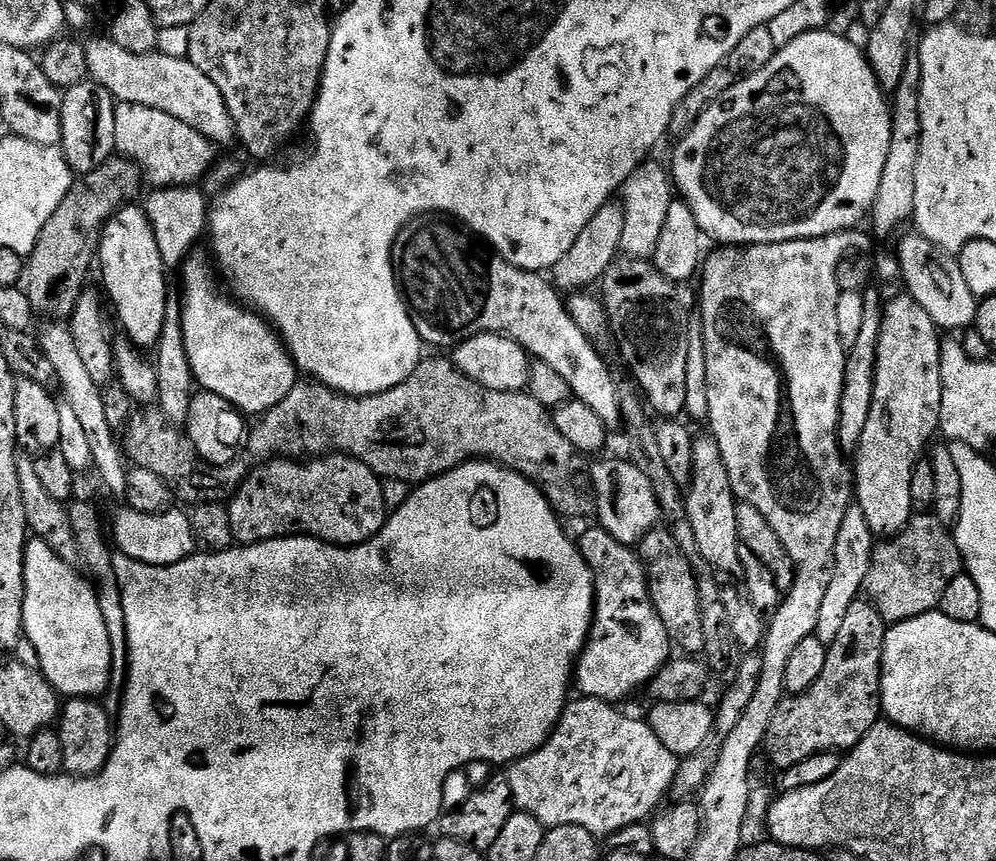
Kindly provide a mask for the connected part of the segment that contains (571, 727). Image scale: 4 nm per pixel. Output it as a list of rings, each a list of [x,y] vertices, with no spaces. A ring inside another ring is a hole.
[[[587,698],[573,699],[571,703],[565,707],[564,713],[560,716],[560,721],[556,723],[556,728],[548,735],[547,742],[538,750],[531,752],[529,756],[523,756],[521,760],[516,761],[515,764],[507,769],[506,775],[510,782],[513,805],[515,805],[519,811],[538,818],[538,822],[542,822],[545,829],[557,828],[558,826],[586,826],[586,830],[590,830],[598,838],[607,838],[611,836],[613,832],[622,830],[626,826],[647,821],[649,817],[665,803],[665,801],[663,802],[664,795],[666,795],[667,792],[671,793],[673,791],[676,782],[678,757],[670,754],[670,750],[666,750],[666,746],[660,741],[658,734],[654,734],[652,727],[643,719],[635,720],[634,717],[627,716],[626,713],[619,712],[616,708],[619,707],[613,706],[606,700],[589,700]]]

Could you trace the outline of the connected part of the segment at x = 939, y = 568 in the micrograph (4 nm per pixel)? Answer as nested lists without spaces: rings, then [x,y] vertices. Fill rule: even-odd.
[[[916,514],[909,520],[897,536],[881,539],[872,549],[870,570],[866,574],[864,592],[867,599],[882,614],[885,625],[900,624],[910,618],[925,616],[928,612],[935,612],[942,602],[942,593],[946,586],[954,582],[956,576],[961,575],[962,561],[960,551],[956,545],[956,537],[950,531],[949,525],[944,524],[934,514]]]

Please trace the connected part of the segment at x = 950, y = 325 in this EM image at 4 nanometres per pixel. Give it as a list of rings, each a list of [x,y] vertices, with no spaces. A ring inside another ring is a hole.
[[[922,234],[915,235],[899,237],[900,272],[908,287],[905,288],[907,295],[913,296],[918,306],[922,306],[926,314],[930,314],[937,329],[945,333],[948,331],[948,334],[971,329],[976,322],[978,298],[972,293],[970,286],[966,286],[966,277],[962,275],[959,259],[953,253],[943,252],[938,246],[931,244]]]

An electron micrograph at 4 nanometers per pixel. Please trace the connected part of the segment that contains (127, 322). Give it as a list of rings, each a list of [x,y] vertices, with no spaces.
[[[129,206],[127,208],[121,208],[119,212],[113,214],[110,218],[110,222],[107,226],[104,227],[104,233],[102,234],[102,238],[100,239],[100,250],[98,253],[98,272],[101,272],[104,275],[104,288],[103,291],[106,293],[108,291],[107,299],[110,301],[112,299],[111,307],[114,309],[116,307],[116,312],[120,315],[120,324],[124,327],[123,335],[127,337],[131,343],[135,344],[137,349],[140,350],[152,350],[155,349],[156,343],[160,341],[160,335],[162,334],[162,322],[166,318],[166,302],[168,301],[168,294],[170,291],[170,285],[168,285],[168,280],[164,275],[166,275],[166,269],[164,267],[164,263],[162,262],[162,254],[158,254],[158,242],[154,238],[154,230],[150,226],[150,222],[148,221],[148,216],[145,214],[143,207],[140,206]]]

